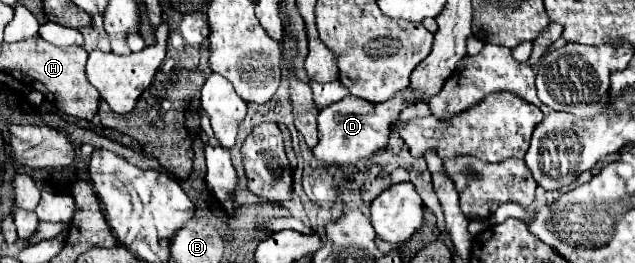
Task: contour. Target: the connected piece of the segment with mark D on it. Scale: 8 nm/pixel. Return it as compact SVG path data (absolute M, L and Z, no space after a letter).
M409 89L397 93L393 99L381 103L381 105L371 105L369 101L361 101L357 97L345 97L339 103L333 103L325 109L319 111L317 117L317 127L319 127L319 143L313 147L313 153L317 159L335 163L335 165L345 165L345 163L355 163L363 157L371 157L375 151L383 149L389 139L389 125L393 119L399 117L401 109L407 107L409 101Z

